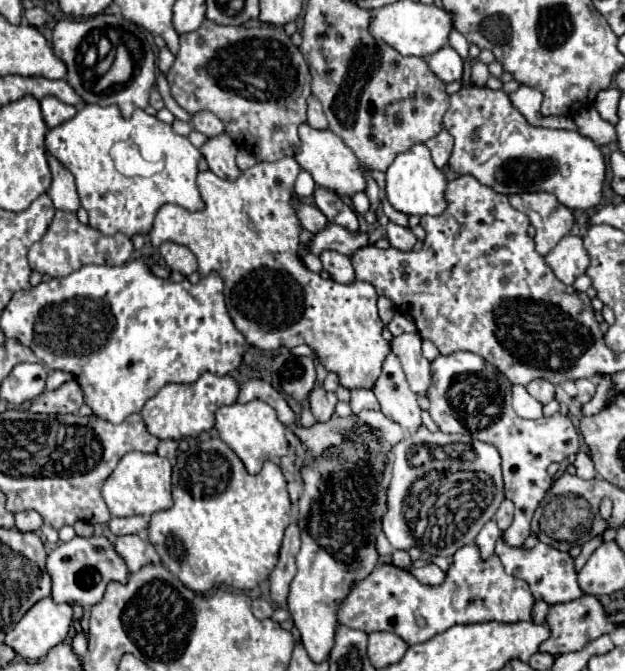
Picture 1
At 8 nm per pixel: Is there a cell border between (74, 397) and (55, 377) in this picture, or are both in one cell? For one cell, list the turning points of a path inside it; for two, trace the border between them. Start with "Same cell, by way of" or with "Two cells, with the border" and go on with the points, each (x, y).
Two cells, with the border (46, 389), (57, 389), (58, 387), (60, 387), (60, 385), (62, 385), (62, 383), (65, 383), (66, 381), (71, 381), (74, 378)

